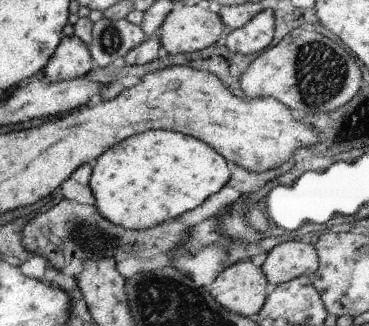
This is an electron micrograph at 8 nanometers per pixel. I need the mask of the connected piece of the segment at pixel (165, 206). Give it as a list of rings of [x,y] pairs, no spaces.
[[[153,130],[129,136],[91,164],[89,188],[97,212],[121,228],[149,228],[199,208],[231,178],[227,160],[209,144],[179,132]]]

